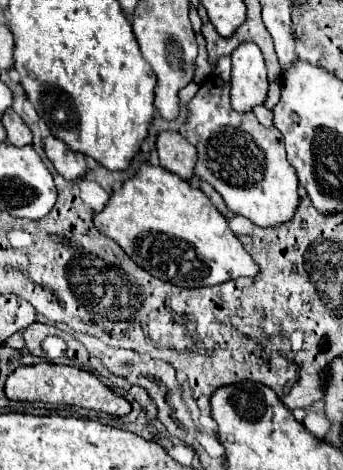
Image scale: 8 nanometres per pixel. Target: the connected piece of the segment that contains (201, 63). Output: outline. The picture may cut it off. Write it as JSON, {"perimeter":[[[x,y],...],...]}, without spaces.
{"perimeter":[[[196,34],[196,42],[198,42],[198,58],[196,58],[196,74],[194,74],[194,82],[202,84],[206,78],[212,76],[212,66],[208,64],[208,52],[206,52],[206,40],[202,38],[202,34]]]}

